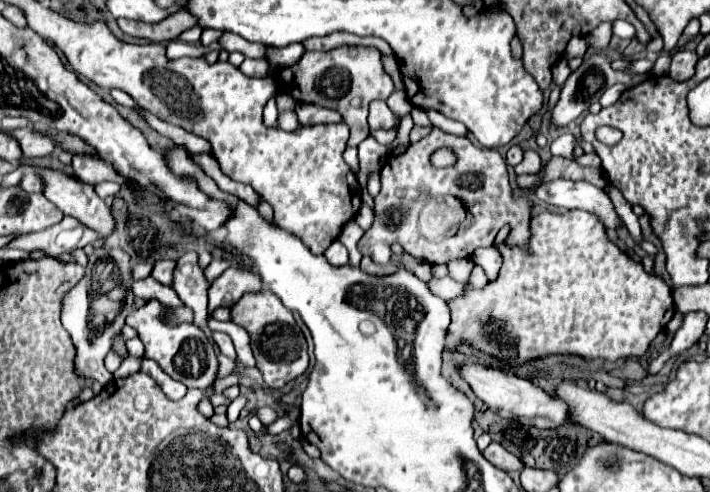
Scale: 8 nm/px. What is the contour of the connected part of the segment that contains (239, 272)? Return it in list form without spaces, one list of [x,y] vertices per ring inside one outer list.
[[[241,266],[227,268],[209,288],[209,318],[215,308],[231,306],[247,292],[259,292],[263,288],[261,276]]]

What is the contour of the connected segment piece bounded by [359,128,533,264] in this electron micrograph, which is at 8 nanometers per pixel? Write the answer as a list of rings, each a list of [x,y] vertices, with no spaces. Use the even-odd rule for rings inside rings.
[[[433,128],[429,136],[411,144],[405,154],[391,156],[381,170],[381,192],[375,198],[375,222],[359,240],[359,250],[365,256],[371,256],[377,264],[389,264],[391,244],[401,244],[409,254],[423,258],[431,264],[445,264],[457,258],[471,258],[473,252],[481,246],[491,246],[497,232],[503,226],[509,226],[507,244],[527,248],[529,244],[529,220],[531,220],[533,202],[529,198],[513,198],[513,188],[509,184],[509,170],[505,158],[497,150],[477,148],[467,138],[445,134],[439,128]],[[437,148],[451,148],[457,156],[457,162],[449,168],[435,168],[431,164],[431,154]],[[451,194],[459,198],[469,212],[473,214],[473,224],[469,226],[469,244],[465,240],[441,240],[431,242],[419,234],[419,210],[433,198]]]

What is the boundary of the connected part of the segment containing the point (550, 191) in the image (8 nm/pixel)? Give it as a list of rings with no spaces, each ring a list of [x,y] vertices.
[[[551,180],[543,186],[537,188],[537,198],[559,206],[559,208],[567,208],[567,210],[589,210],[601,216],[603,224],[607,228],[617,228],[621,226],[621,220],[609,200],[609,196],[605,194],[605,190],[595,188],[589,182],[573,182],[573,180]]]

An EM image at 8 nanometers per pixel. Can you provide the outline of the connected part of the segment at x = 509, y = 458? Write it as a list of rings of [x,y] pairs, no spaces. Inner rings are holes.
[[[491,442],[485,450],[483,450],[483,456],[497,468],[505,470],[505,472],[511,472],[511,470],[523,470],[525,464],[523,460],[517,460],[515,454],[507,452],[499,442]]]

